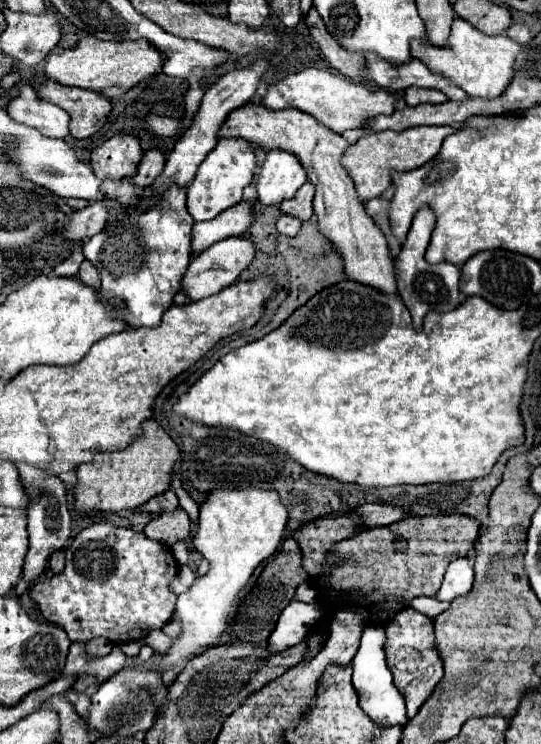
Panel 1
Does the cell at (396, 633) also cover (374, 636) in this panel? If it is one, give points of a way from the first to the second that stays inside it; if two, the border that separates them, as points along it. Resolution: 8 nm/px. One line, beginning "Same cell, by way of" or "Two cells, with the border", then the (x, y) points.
Two cells, with the border (383, 625), (387, 636), (384, 645), (386, 661), (391, 669), (395, 686), (405, 699), (406, 712)

